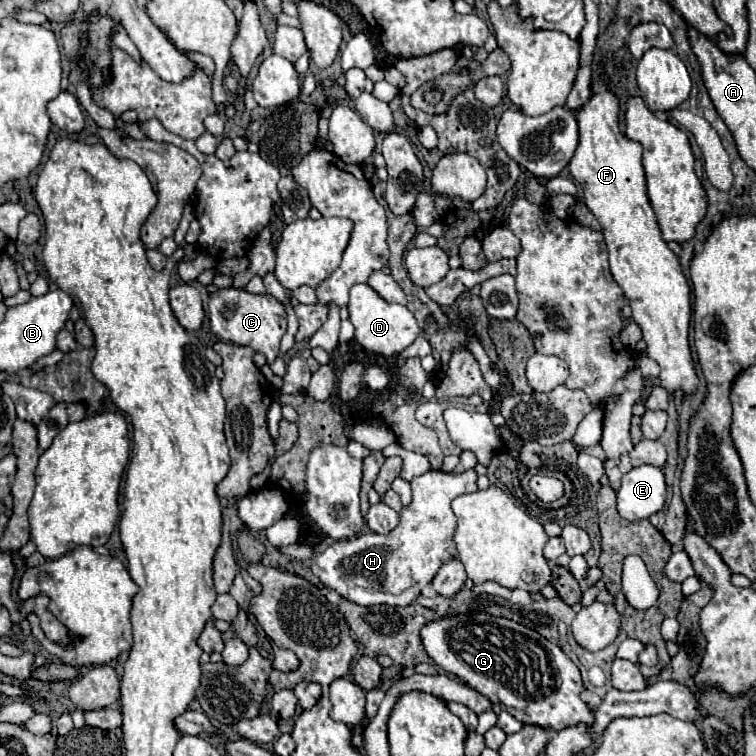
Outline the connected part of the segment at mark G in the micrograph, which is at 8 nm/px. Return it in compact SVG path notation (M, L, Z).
M459 614L429 622L421 638L439 668L455 674L523 724L563 730L575 724L591 726L595 720L591 708L581 700L585 686L579 668L557 644L523 624L489 614Z

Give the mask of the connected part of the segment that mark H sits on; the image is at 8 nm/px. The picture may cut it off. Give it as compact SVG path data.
M471 468L461 474L447 474L439 470L429 470L423 476L417 476L411 480L413 498L411 504L403 506L399 510L399 524L389 534L375 534L365 532L349 540L337 540L329 544L321 554L315 554L311 560L311 572L329 588L339 592L349 602L355 602L359 606L371 606L371 604L395 604L395 606L407 606L411 604L421 590L431 584L439 568L457 556L455 548L455 514L451 510L453 498L477 492L477 472Z

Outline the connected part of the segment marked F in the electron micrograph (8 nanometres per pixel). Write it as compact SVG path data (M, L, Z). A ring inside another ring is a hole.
M599 78L593 84L593 98L579 110L577 122L579 122L579 146L569 162L569 170L573 180L583 188L585 204L595 214L603 228L605 244L609 250L609 266L615 282L621 286L623 294L629 300L629 306L633 310L633 322L641 328L643 340L647 342L647 356L653 358L661 372L659 382L669 392L675 394L677 390L683 396L691 396L699 388L699 378L695 372L695 364L689 350L689 322L691 322L691 290L689 282L683 276L679 258L673 254L673 250L667 246L667 242L661 236L661 230L657 226L657 218L653 214L653 208L647 198L647 184L645 184L645 172L641 164L641 144L631 142L625 138L619 130L619 98L611 94L607 88L607 78Z

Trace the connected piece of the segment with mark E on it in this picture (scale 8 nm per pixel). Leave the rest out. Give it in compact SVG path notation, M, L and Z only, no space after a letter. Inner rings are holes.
M643 464L627 472L617 490L617 510L627 520L643 520L663 510L667 500L665 476L659 468Z

